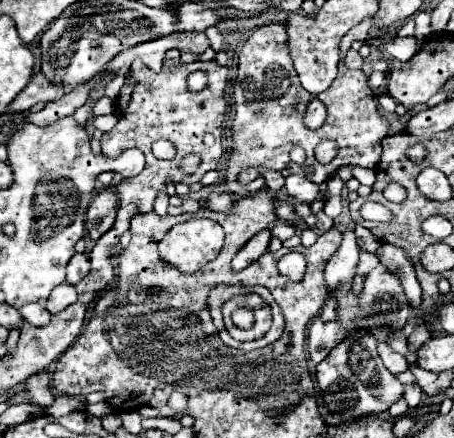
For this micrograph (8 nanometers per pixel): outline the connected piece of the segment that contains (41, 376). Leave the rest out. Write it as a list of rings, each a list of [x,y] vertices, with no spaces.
[[[43,369],[35,375],[31,375],[25,381],[25,391],[29,393],[29,403],[37,405],[37,407],[47,407],[53,403],[53,395],[49,391],[49,383],[51,383],[51,371]]]

